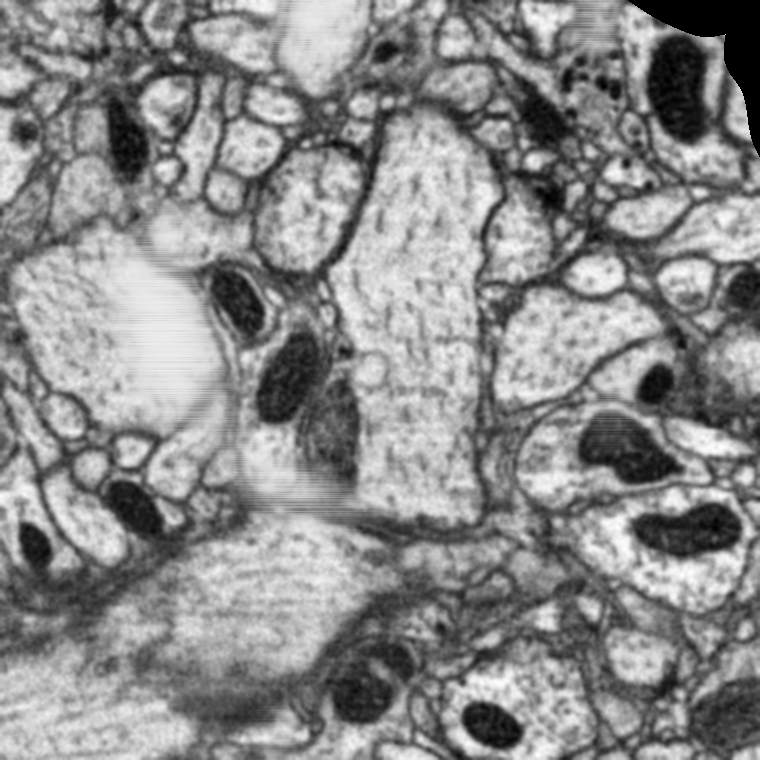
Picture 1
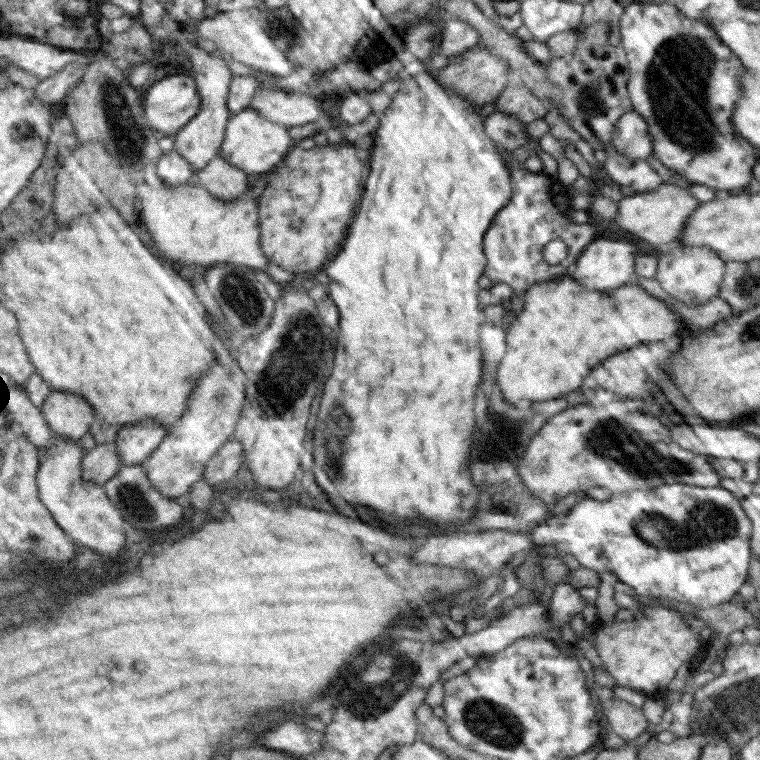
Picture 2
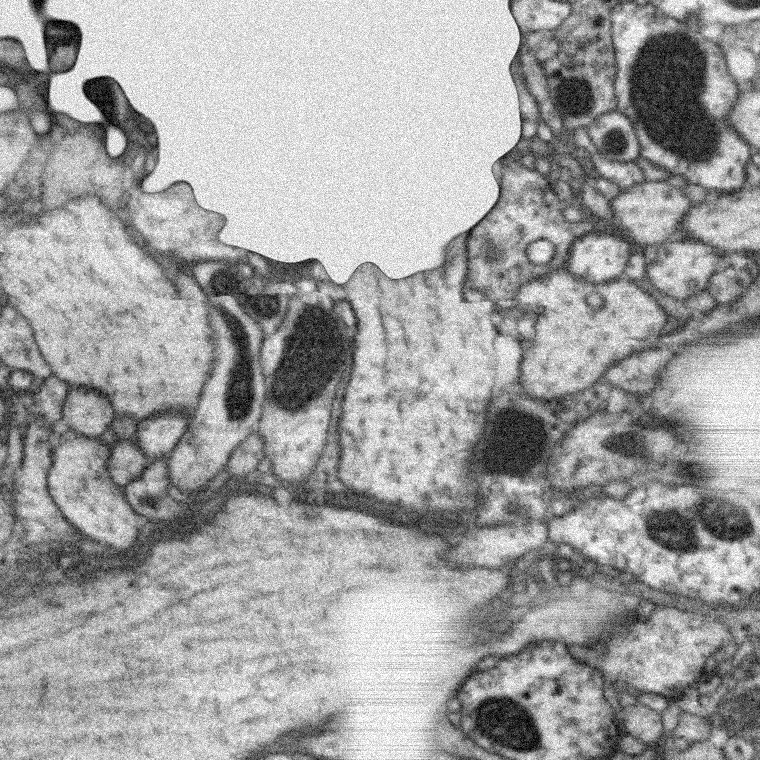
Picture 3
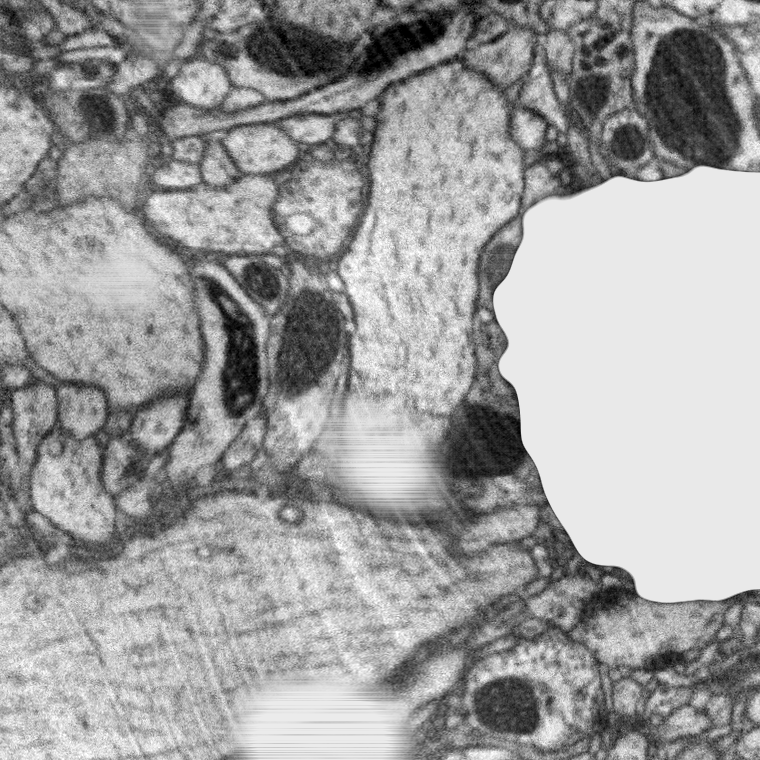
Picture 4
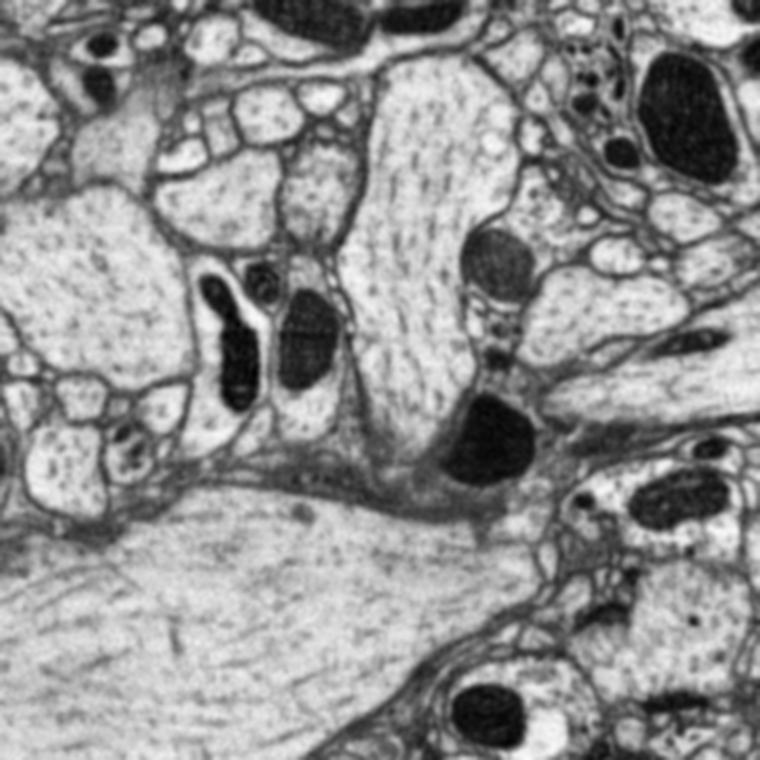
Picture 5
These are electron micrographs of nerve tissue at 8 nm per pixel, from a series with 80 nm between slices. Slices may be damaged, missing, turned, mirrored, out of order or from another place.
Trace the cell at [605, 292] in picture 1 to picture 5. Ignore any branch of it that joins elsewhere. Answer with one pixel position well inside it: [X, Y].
[617, 256]

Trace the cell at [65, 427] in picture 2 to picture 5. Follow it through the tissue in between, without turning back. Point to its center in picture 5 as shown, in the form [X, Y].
[85, 398]

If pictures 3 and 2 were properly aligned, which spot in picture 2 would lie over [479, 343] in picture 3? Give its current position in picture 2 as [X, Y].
[464, 341]

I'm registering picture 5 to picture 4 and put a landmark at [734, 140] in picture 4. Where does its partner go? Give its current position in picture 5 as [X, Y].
[727, 155]

